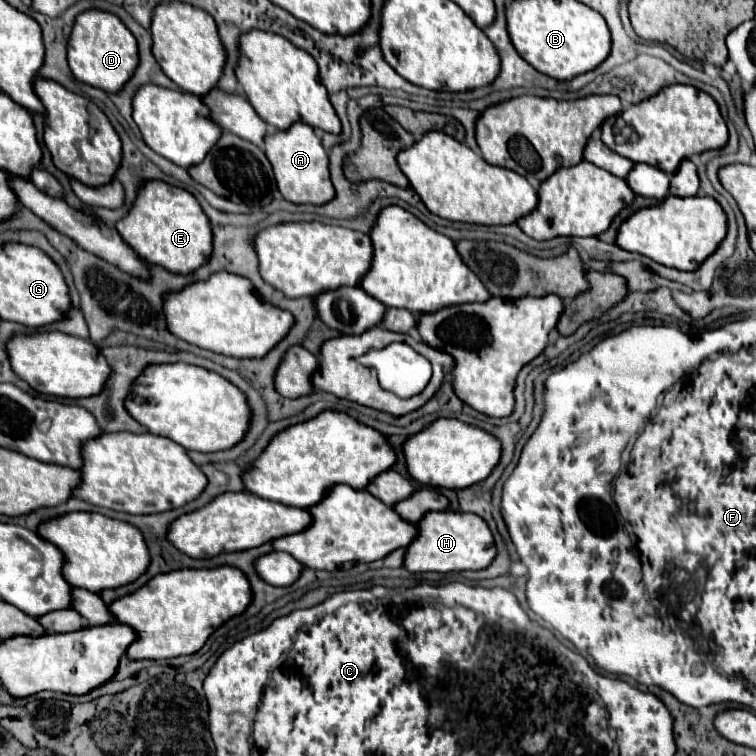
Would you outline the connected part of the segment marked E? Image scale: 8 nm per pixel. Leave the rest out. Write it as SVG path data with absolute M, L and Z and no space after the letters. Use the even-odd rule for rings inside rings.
M147 181L139 189L133 209L115 227L143 259L171 273L193 273L211 257L211 223L199 201L187 189L163 181Z

